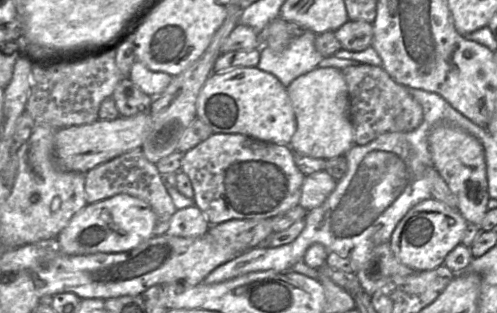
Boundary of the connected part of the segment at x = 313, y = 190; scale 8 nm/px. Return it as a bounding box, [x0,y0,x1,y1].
[299,171,337,211]

